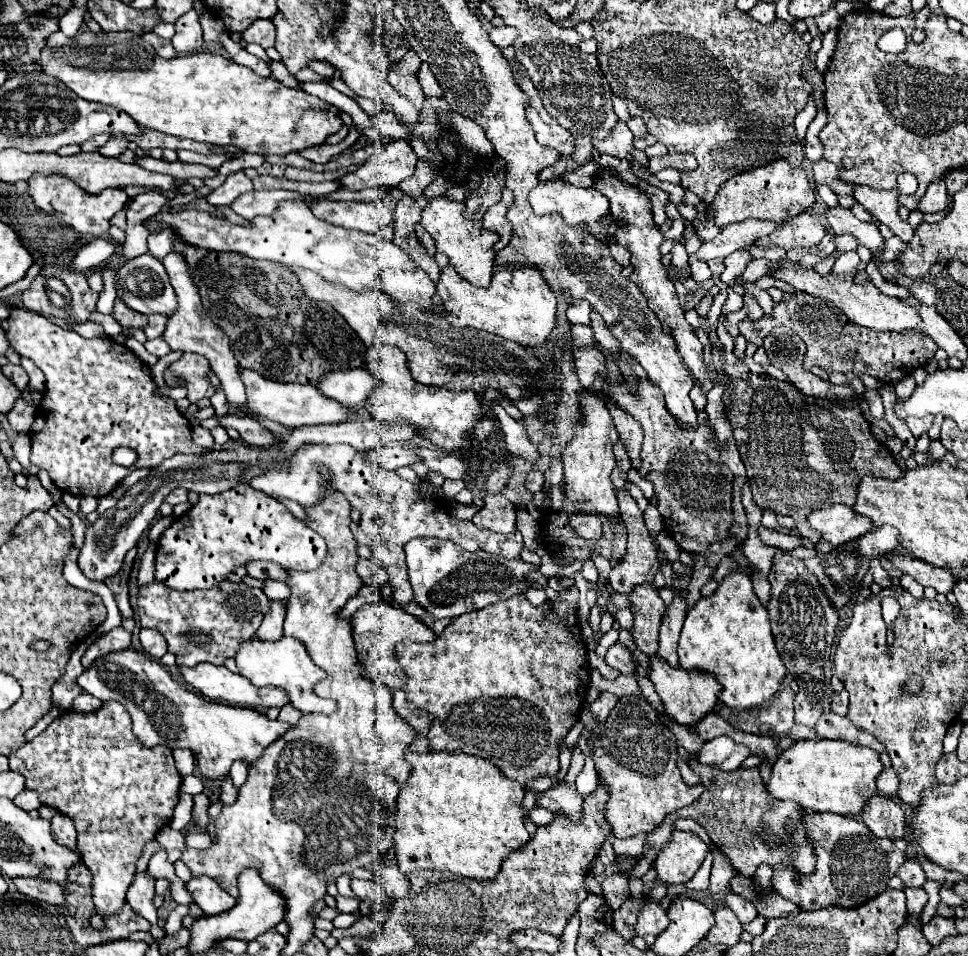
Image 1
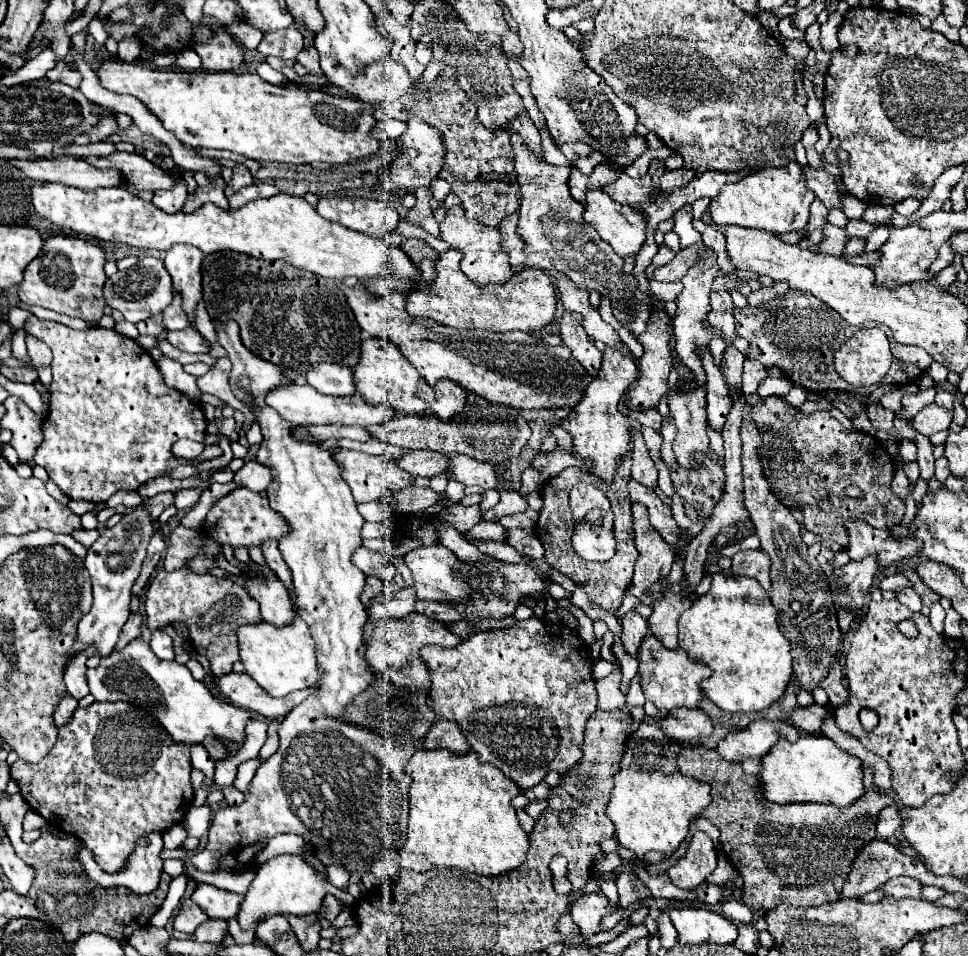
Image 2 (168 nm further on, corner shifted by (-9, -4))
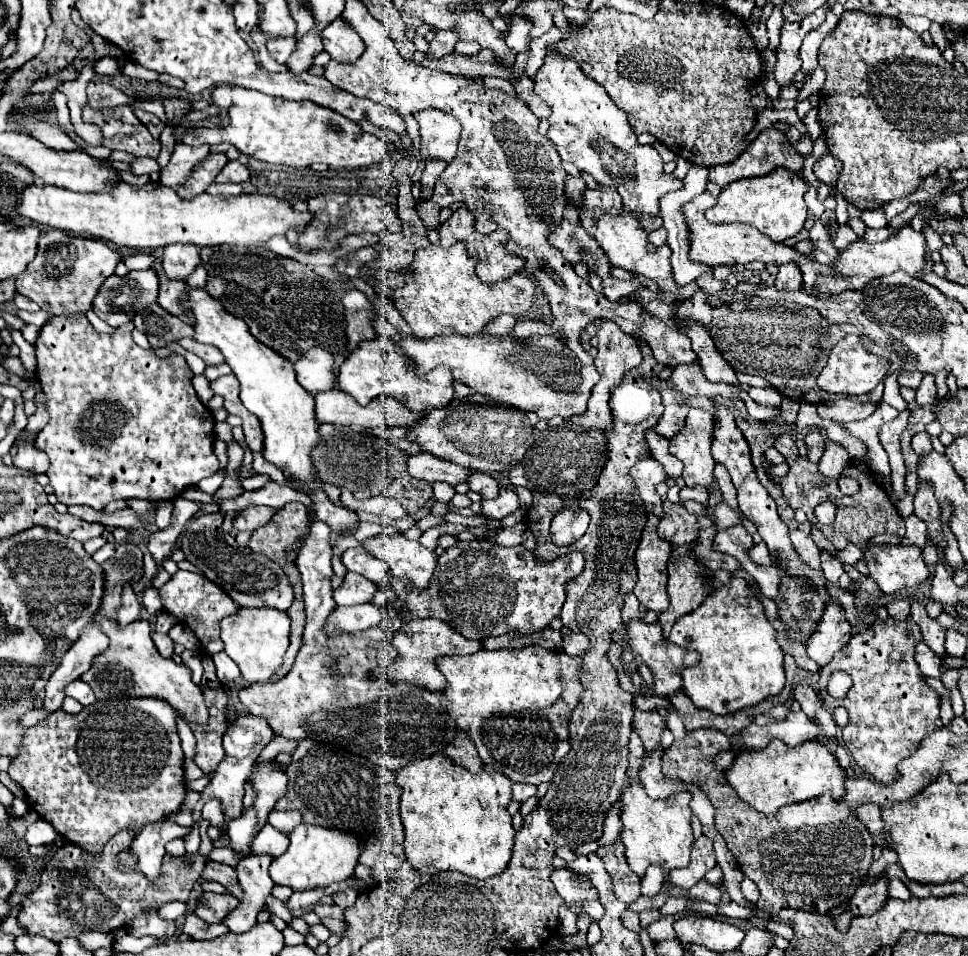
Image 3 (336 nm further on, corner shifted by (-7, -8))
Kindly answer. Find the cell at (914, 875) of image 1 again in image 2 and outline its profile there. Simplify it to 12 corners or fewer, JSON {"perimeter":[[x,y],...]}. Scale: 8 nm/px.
{"perimeter":[[896,877],[880,887],[884,895],[922,899],[922,885],[912,877]]}

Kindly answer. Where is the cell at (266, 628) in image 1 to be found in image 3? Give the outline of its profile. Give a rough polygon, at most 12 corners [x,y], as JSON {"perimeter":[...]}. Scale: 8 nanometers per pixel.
{"perimeter":[[222,513],[186,525],[180,549],[236,605],[286,611],[282,567],[222,531]]}

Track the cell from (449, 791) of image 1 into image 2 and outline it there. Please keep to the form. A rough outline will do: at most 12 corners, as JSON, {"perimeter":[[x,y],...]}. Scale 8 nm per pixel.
{"perimeter":[[422,749],[402,869],[522,865],[520,787],[474,751]]}

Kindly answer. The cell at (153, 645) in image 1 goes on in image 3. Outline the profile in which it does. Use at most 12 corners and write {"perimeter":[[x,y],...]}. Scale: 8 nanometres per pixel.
{"perimeter":[[152,633],[158,653],[172,659],[174,643],[164,633]]}

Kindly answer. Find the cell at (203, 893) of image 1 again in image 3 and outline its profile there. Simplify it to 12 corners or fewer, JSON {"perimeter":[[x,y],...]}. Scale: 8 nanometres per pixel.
{"perimeter":[[204,891],[194,913],[220,923],[240,901],[230,893]]}

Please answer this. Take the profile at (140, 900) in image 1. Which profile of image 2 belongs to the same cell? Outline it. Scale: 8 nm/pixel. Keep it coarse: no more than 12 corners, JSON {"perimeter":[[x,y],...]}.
{"perimeter":[[148,833],[120,873],[104,873],[80,847],[94,885],[152,893],[162,873],[162,833]]}

